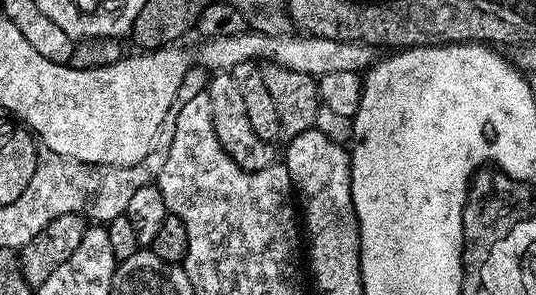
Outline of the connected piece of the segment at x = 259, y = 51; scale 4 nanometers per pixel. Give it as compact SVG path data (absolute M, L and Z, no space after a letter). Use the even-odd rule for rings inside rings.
M248 30L238 36L218 36L205 41L200 50L200 58L205 62L203 65L216 66L212 68L223 68L230 72L238 64L246 62L261 62L282 68L290 68L296 72L319 76L330 72L360 72L372 65L374 61L373 47L364 42L339 42L338 40L326 40L325 38L314 38L303 32L289 32L286 34L259 34L257 30Z

